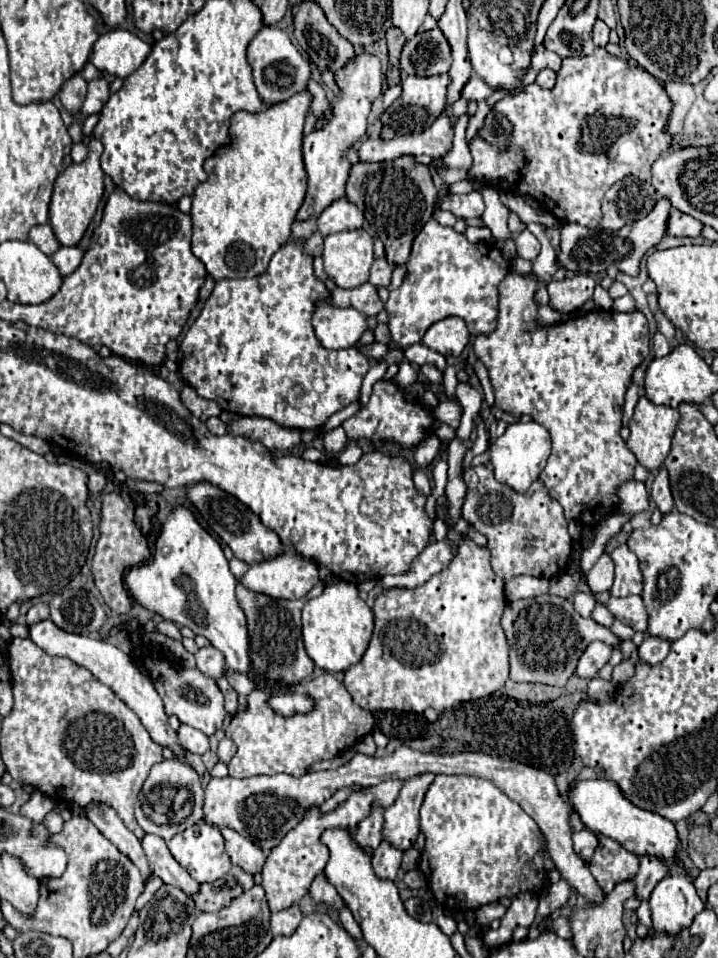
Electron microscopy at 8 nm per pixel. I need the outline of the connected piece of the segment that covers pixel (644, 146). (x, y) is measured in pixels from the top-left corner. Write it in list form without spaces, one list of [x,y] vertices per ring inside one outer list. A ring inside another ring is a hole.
[[[598,47],[588,57],[566,57],[552,89],[542,89],[532,83],[518,95],[498,101],[492,111],[506,115],[514,131],[510,133],[510,143],[506,143],[506,151],[494,151],[494,147],[490,147],[490,143],[482,143],[478,135],[468,141],[474,159],[472,167],[468,169],[470,179],[498,191],[530,195],[544,211],[552,213],[558,221],[574,221],[590,229],[596,229],[602,221],[600,203],[604,193],[616,181],[628,175],[650,181],[652,163],[676,141],[674,135],[668,133],[672,99],[668,97],[664,85],[646,69],[632,65],[626,59],[614,57],[602,47]]]

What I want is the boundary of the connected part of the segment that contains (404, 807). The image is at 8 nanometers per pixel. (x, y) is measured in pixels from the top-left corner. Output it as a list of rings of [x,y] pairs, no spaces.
[[[426,773],[426,775],[416,775],[414,779],[408,779],[398,799],[392,803],[392,807],[386,809],[384,839],[390,841],[394,847],[406,851],[414,845],[418,837],[418,809],[434,777],[436,777],[434,773]]]

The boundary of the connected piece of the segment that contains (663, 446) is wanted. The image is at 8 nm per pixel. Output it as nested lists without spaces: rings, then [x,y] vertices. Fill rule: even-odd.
[[[646,397],[638,399],[626,443],[628,449],[636,455],[638,463],[648,471],[656,471],[664,465],[678,419],[678,409],[654,405]]]

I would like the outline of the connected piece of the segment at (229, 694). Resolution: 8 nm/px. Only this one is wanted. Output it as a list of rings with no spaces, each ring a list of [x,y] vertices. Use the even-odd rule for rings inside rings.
[[[226,677],[218,679],[218,687],[222,689],[222,693],[224,693],[224,697],[226,697],[226,711],[228,711],[230,715],[234,715],[236,709],[238,709],[238,693],[230,687],[230,683],[228,683]]]

